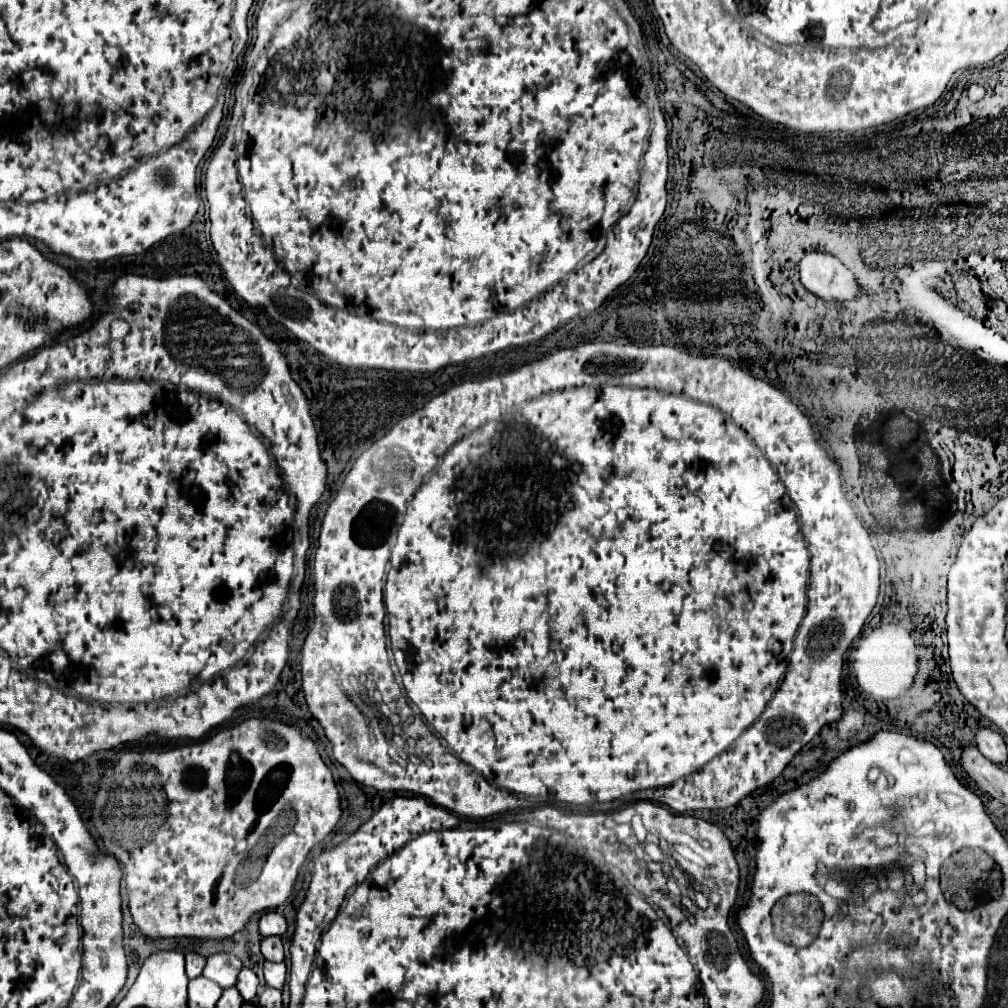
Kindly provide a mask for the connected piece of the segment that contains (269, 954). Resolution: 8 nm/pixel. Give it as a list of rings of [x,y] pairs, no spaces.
[[[262,937],[260,941],[260,951],[264,955],[264,959],[268,961],[284,961],[284,949],[282,949],[282,941],[280,937]]]

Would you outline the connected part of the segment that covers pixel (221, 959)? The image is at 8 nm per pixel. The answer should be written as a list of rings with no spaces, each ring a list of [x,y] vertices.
[[[214,953],[214,955],[208,955],[206,967],[204,967],[204,977],[212,979],[222,989],[226,989],[226,987],[232,987],[236,983],[240,969],[242,969],[242,961],[236,955]]]

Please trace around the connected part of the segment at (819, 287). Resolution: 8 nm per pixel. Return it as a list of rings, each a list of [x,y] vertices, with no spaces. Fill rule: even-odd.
[[[808,253],[800,261],[800,281],[808,291],[828,303],[846,303],[860,295],[854,275],[832,255]]]

